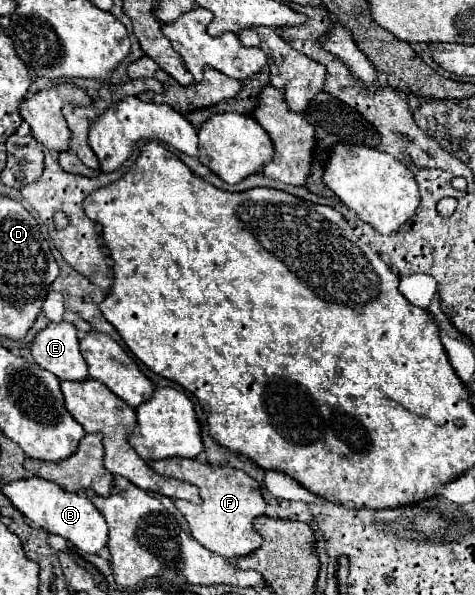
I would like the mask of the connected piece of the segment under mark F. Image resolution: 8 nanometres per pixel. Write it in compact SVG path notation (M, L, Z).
M167 458L165 462L149 462L149 466L161 476L191 482L201 490L201 504L197 506L187 500L173 500L179 512L185 516L193 538L201 546L219 556L225 556L231 562L235 562L239 556L251 554L253 550L257 550L257 546L261 546L263 538L255 532L253 520L265 514L267 504L261 496L259 484L249 474L221 464L203 464L191 458Z

